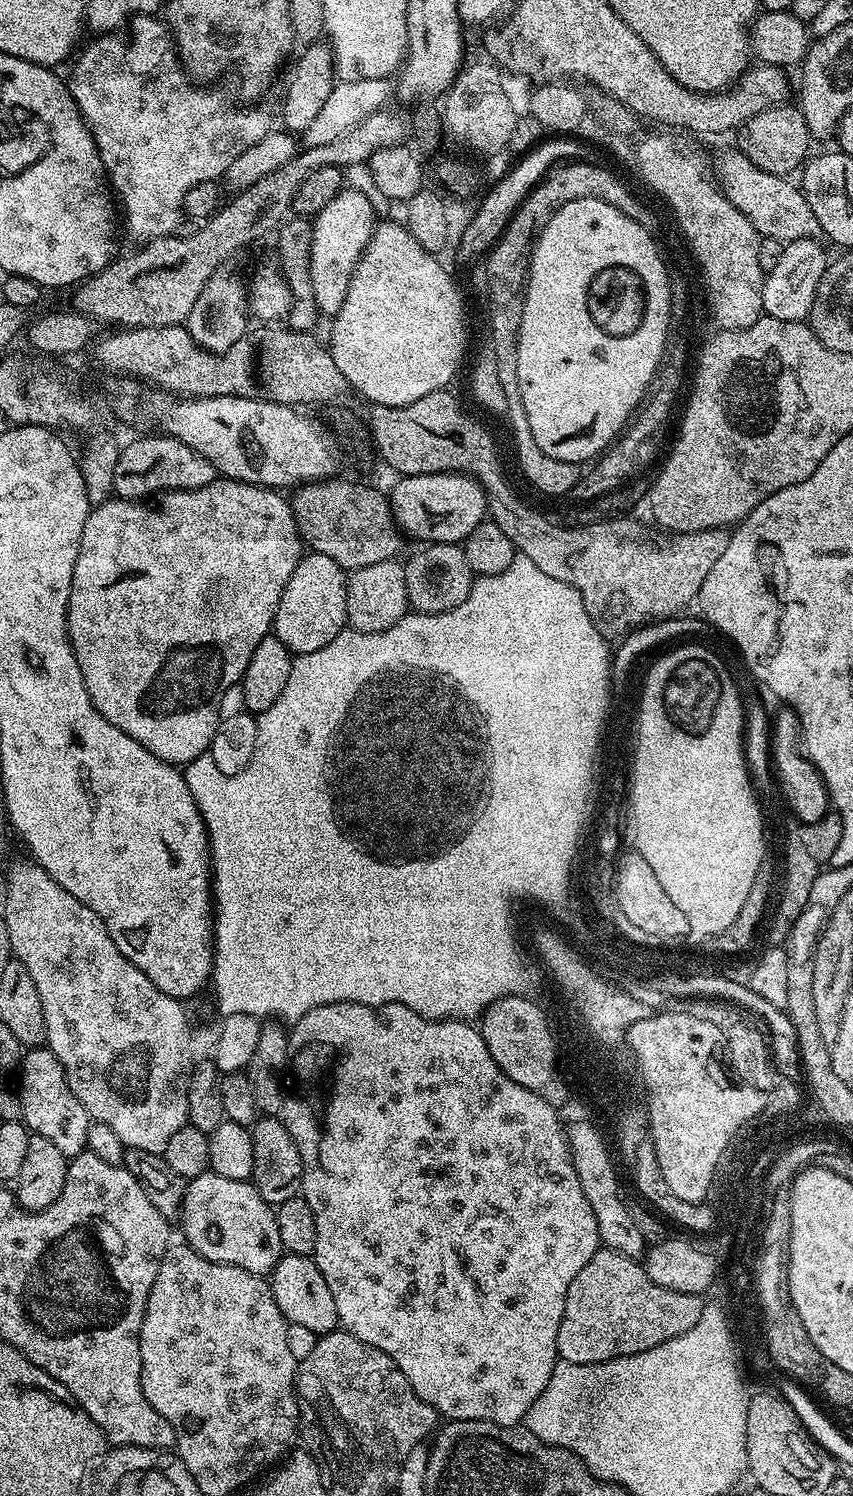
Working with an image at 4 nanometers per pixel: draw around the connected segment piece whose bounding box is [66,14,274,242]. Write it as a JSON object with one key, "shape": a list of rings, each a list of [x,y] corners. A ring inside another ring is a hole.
{"shape":[[[152,14],[133,16],[127,32],[128,41],[119,40],[116,34],[97,35],[96,41],[86,45],[80,57],[75,57],[72,77],[67,77],[66,83],[92,131],[119,207],[120,204],[124,207],[123,223],[124,220],[128,223],[130,235],[137,236],[140,242],[147,242],[173,235],[179,229],[176,227],[180,219],[186,216],[186,194],[190,194],[198,182],[219,181],[234,158],[262,142],[274,124],[268,111],[240,106],[226,93],[219,92],[216,86],[201,86],[194,82],[180,62],[176,42],[163,19]]]}

